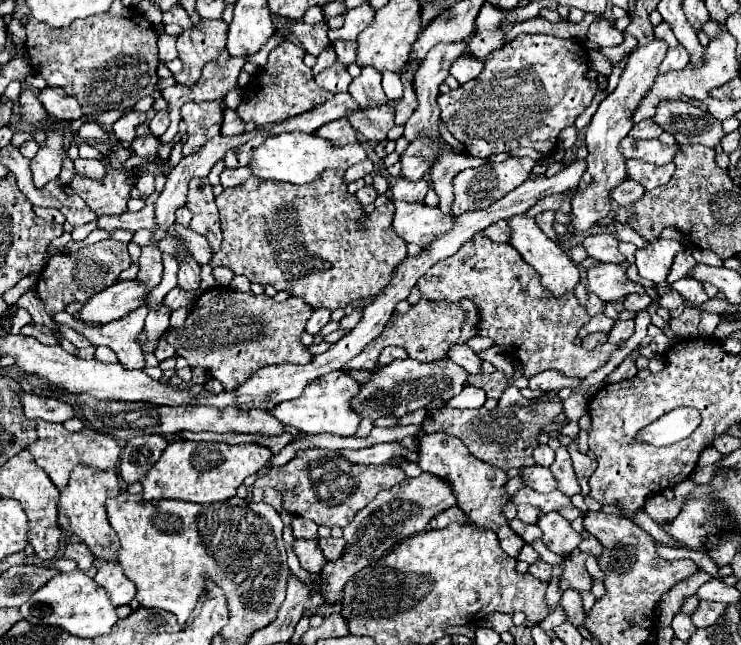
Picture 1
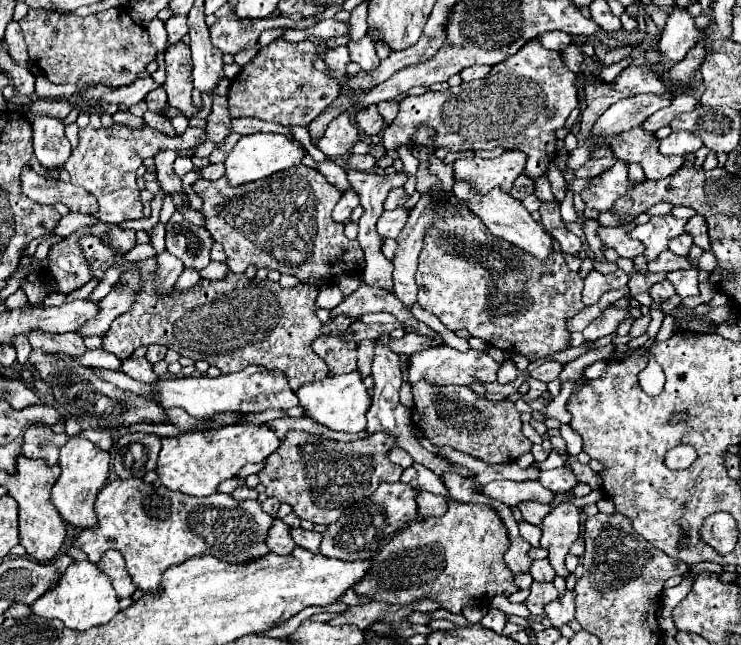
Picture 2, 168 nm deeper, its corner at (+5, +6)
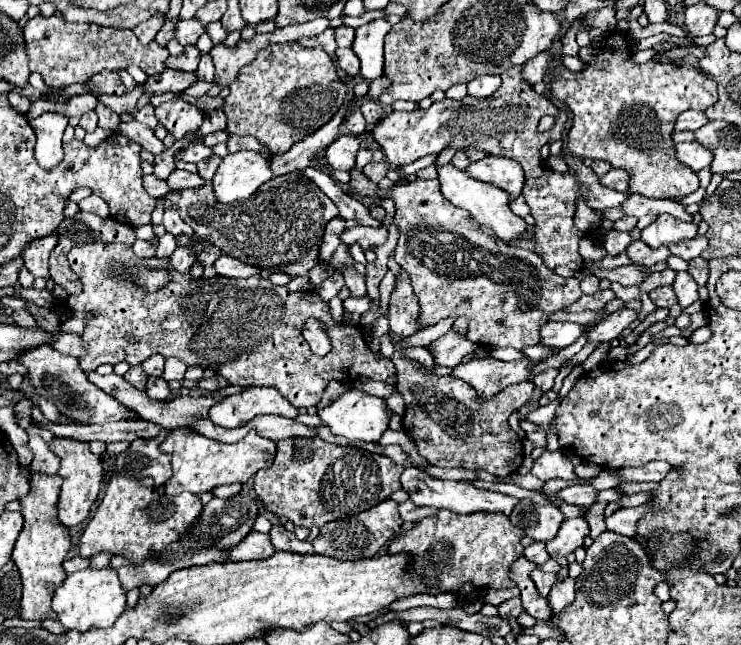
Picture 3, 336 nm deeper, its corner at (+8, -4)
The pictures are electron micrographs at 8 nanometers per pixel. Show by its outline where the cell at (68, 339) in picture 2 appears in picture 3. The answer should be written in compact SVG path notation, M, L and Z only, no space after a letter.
M86 372L86 376L92 380L92 384L96 384L98 388L102 388L104 392L108 392L110 396L114 396L116 400L120 400L120 404L136 410L144 420L150 420L154 424L160 424L162 428L176 428L176 426L188 426L196 420L202 420L202 418L208 418L208 410L212 404L216 402L222 402L224 396L218 396L218 398L212 398L212 396L180 396L180 398L174 398L174 400L166 400L166 402L156 402L156 400L150 400L146 394L138 392L136 388L130 388L126 384L126 380L122 380L122 376L116 376L116 374L108 374L108 376L100 376L98 372Z

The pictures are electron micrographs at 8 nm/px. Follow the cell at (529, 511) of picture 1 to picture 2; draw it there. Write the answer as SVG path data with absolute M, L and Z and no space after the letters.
M523 502L523 504L517 504L517 508L521 510L523 520L529 522L529 524L535 524L535 526L539 526L541 520L543 520L543 516L547 512L551 512L551 506L539 504L539 502Z

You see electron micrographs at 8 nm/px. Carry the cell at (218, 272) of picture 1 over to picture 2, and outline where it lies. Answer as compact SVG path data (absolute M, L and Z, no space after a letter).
M211 262L199 274L201 274L201 278L209 278L209 280L223 280L223 276L227 276L227 272L229 272L229 268L223 262Z

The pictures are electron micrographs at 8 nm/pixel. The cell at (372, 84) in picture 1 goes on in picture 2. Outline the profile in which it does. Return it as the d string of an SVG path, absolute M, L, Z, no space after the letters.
M363 36L357 42L349 42L349 56L351 62L357 62L363 72L371 72L379 66L379 58L375 54L375 44L371 36Z

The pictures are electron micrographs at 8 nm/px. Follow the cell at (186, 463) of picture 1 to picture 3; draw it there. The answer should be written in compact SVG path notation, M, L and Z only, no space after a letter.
M174 428L168 432L166 440L160 444L160 450L172 456L172 478L166 482L166 494L176 496L180 492L210 492L220 484L244 484L258 470L272 466L276 454L276 442L258 436L256 430L250 430L240 442L224 444L212 438L198 434L192 428Z

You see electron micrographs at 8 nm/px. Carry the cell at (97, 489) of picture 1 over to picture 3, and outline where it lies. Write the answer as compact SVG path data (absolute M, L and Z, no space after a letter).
M54 436L54 440L50 442L50 450L54 450L60 456L60 470L58 474L64 478L62 482L62 490L60 490L60 502L58 502L58 514L60 514L60 522L64 526L78 526L86 520L86 516L90 514L92 504L98 498L100 492L100 484L102 484L102 462L98 456L94 456L90 452L90 444L88 442L80 442L80 440L72 440L72 438L58 438Z

